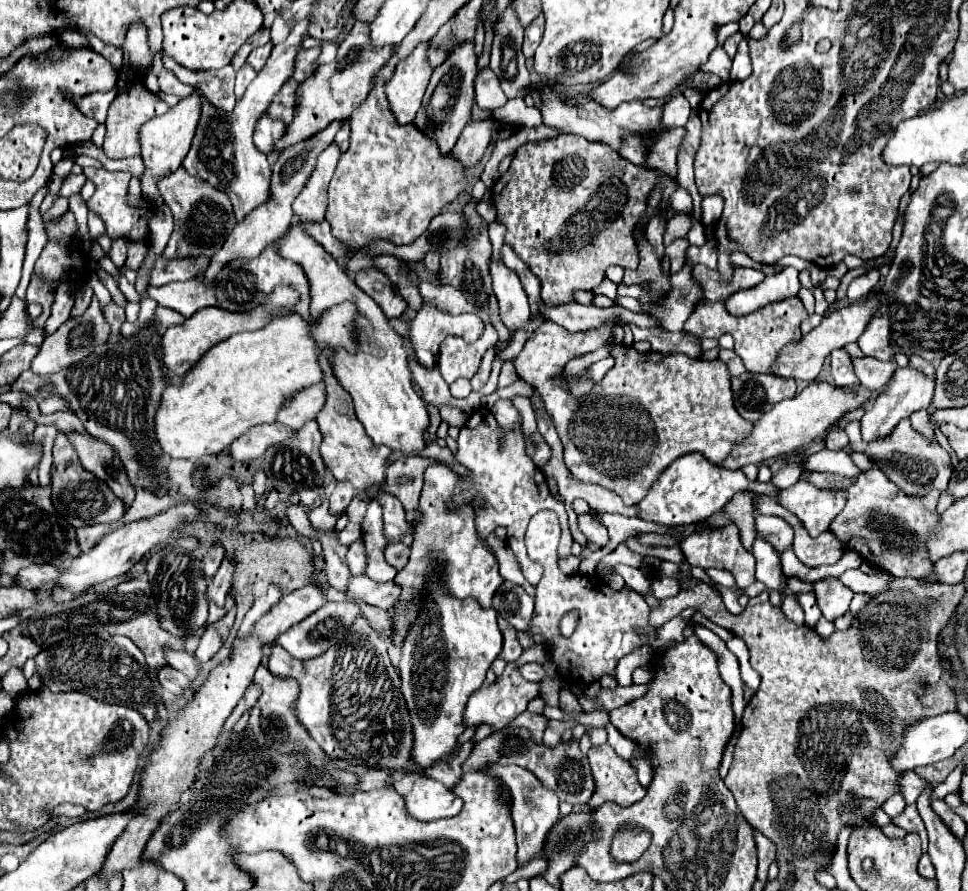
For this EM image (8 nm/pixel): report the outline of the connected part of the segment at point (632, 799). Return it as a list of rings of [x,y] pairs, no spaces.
[[[607,743],[589,749],[591,773],[595,779],[595,793],[591,797],[591,807],[597,809],[605,801],[615,801],[623,807],[629,807],[643,799],[645,789],[639,785],[635,769],[629,761],[619,757],[615,749]]]

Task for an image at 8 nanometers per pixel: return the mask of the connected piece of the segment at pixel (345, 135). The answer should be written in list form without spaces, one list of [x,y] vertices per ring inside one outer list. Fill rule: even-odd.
[[[345,120],[345,125],[341,127],[341,131],[335,135],[335,143],[339,145],[339,149],[341,149],[341,153],[345,153],[347,151],[347,147],[349,147],[349,136],[350,136],[350,120]]]

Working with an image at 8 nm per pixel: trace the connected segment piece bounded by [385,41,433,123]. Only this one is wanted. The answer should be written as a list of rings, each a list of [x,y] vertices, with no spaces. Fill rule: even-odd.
[[[431,41],[419,43],[409,57],[397,63],[393,77],[385,85],[391,111],[401,123],[411,123],[415,119],[415,113],[423,101],[423,93],[431,81],[433,67],[427,57],[429,47]]]

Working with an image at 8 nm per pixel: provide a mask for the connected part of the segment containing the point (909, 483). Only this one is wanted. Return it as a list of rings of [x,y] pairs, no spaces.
[[[903,419],[893,433],[881,439],[865,441],[861,437],[861,423],[853,421],[847,425],[847,437],[849,437],[849,447],[855,449],[857,453],[865,453],[873,459],[873,463],[907,495],[907,497],[921,497],[931,489],[945,491],[945,483],[951,479],[951,457],[949,453],[939,445],[931,443],[919,433],[911,429],[909,419]]]

